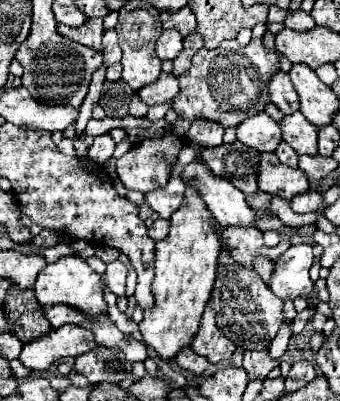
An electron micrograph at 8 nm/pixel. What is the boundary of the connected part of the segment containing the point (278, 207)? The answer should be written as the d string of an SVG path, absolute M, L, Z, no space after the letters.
M276 195L272 197L268 211L276 213L285 225L296 228L304 225L315 224L318 219L318 215L322 215L322 211L318 211L318 213L306 214L294 213L290 208L289 202L277 197Z

